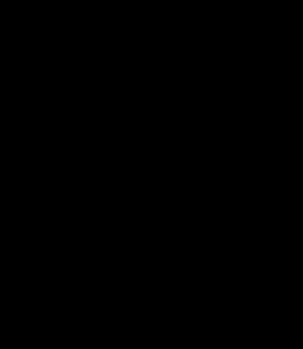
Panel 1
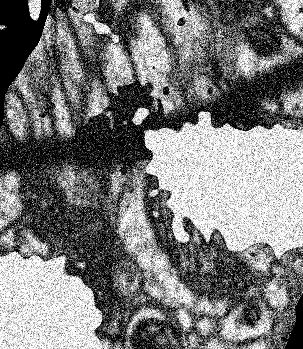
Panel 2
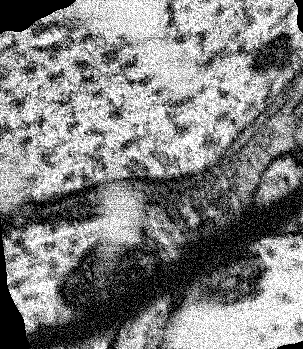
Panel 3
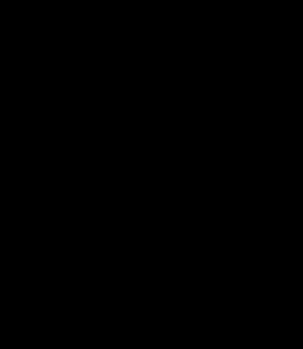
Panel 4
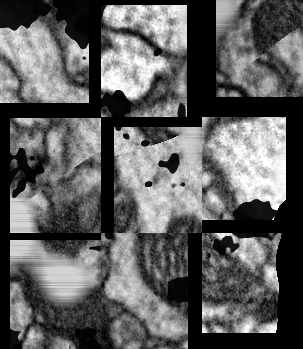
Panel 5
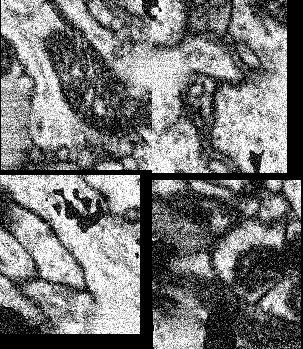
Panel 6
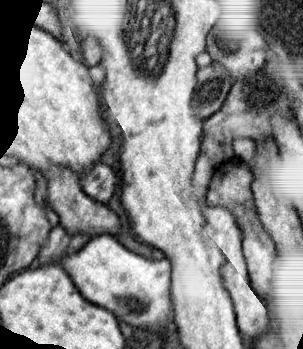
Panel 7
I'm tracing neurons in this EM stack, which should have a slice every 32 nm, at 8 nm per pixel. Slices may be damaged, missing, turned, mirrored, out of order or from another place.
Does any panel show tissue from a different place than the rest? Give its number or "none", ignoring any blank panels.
3

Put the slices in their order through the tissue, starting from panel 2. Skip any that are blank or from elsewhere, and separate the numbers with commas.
2, 5, 7, 6

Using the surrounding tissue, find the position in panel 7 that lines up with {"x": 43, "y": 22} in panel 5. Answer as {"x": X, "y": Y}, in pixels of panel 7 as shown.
{"x": 178, "y": 320}

